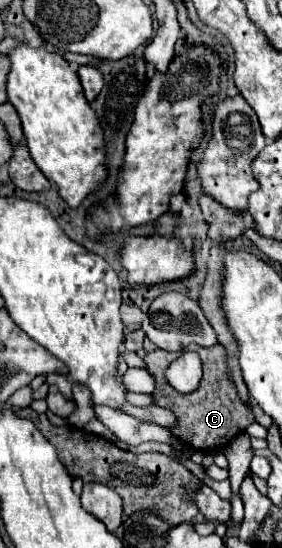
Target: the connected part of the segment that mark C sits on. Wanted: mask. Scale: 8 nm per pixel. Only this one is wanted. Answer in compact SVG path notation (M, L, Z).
M215 344L211 348L197 348L197 354L201 356L201 362L203 362L203 378L201 378L199 388L191 394L177 392L165 378L165 370L179 354L165 352L165 350L153 350L143 358L143 362L149 374L153 374L155 378L155 392L151 394L151 398L155 400L157 406L171 410L177 418L175 426L171 426L169 432L187 448L201 450L201 452L213 452L213 450L221 450L229 446L239 432L243 432L251 422L255 422L255 418L253 418L253 412L237 398L237 390L231 378L227 376L223 346Z

